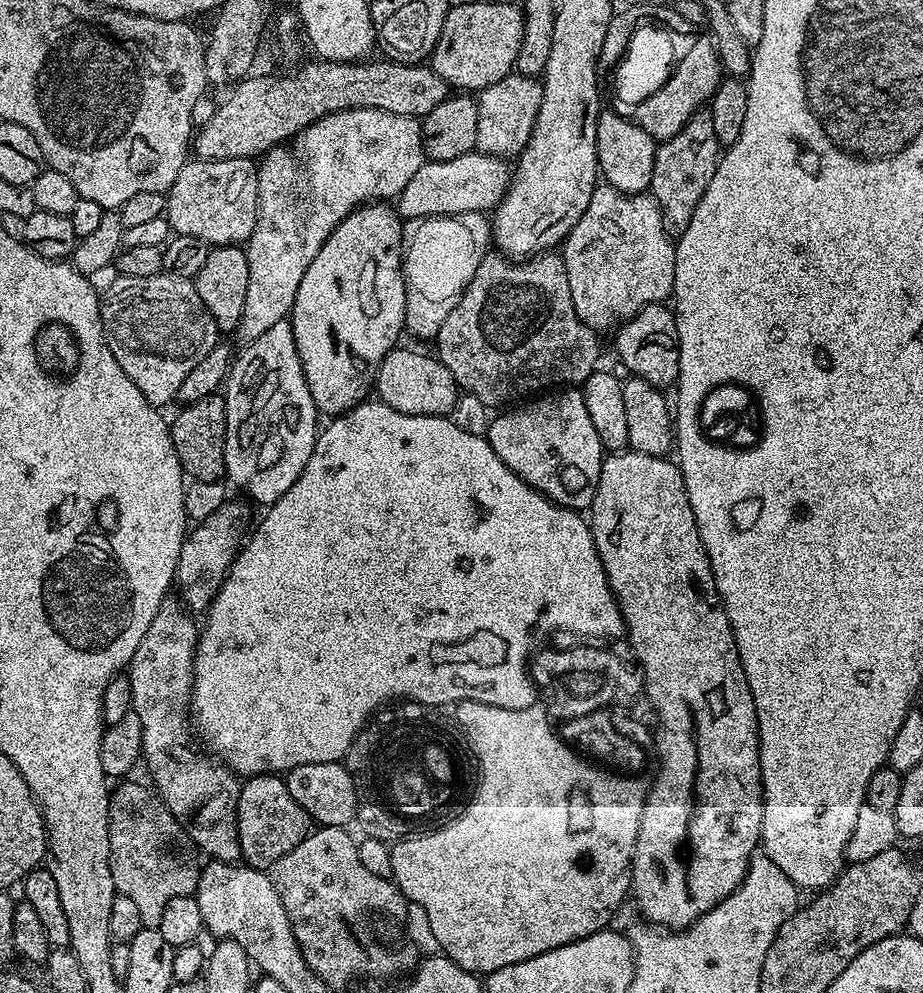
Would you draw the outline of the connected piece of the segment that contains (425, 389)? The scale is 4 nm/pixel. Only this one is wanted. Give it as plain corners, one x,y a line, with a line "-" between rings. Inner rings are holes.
398,346
388,352
376,372
374,390
383,404
399,413
415,416
445,416
451,413
460,387
450,370
435,355

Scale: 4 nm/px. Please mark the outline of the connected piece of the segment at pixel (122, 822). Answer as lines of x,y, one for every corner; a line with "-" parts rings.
132,779
119,781
109,795
110,853
107,862
117,895
133,899
145,928
157,928
168,901
195,893
199,871
178,862
164,851
172,840
181,837
183,828
151,785

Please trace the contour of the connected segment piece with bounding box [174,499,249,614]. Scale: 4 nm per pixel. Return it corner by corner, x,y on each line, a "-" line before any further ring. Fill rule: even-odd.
228,500
225,504
217,503
203,517
205,520
193,532
191,529
185,535
184,545
180,551
178,566
176,567
174,588
175,591
180,591
179,603
189,613
207,613
212,600
220,589
220,583
224,580
224,575
228,573
228,567
236,559
239,544
249,527
248,508
243,504
245,501
240,500

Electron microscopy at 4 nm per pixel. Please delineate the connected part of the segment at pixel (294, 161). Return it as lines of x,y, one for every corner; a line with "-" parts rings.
346,108
341,112
331,112
299,133
291,146
271,148
258,164
258,214
254,234
250,234
246,245
250,283
246,286
246,306
242,306
235,339
240,339
241,345
246,346
254,342
254,338
266,334
266,330
271,330
276,323
289,319
302,274
306,274
310,262
314,262
318,250
322,250
332,231
355,208
363,208
373,202
388,202
399,196
406,182
418,174
424,163
421,121
415,116
390,114
377,108

